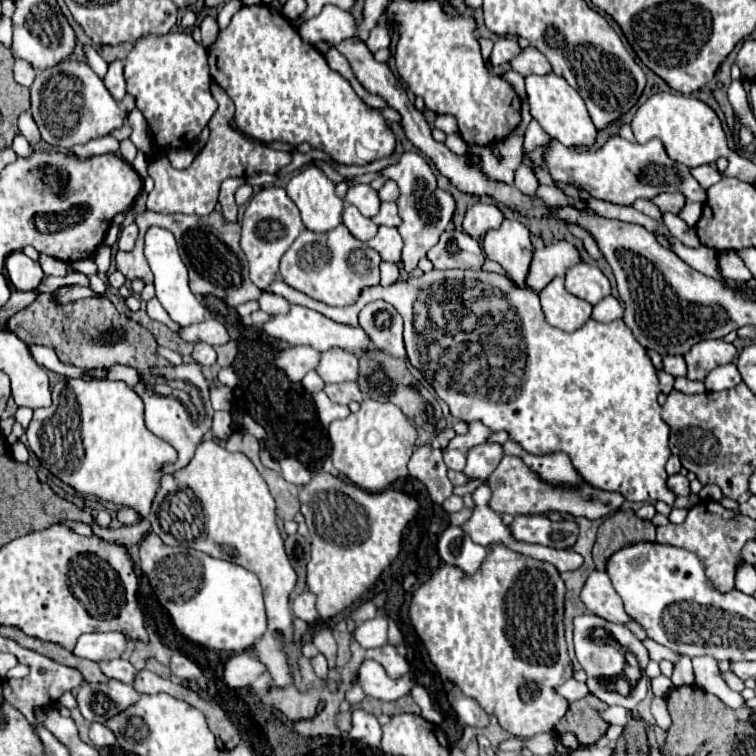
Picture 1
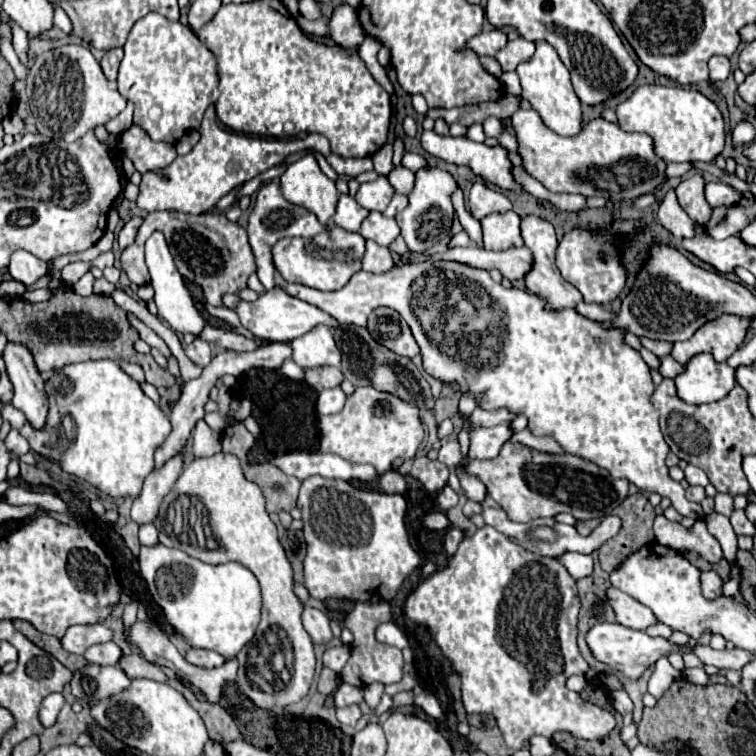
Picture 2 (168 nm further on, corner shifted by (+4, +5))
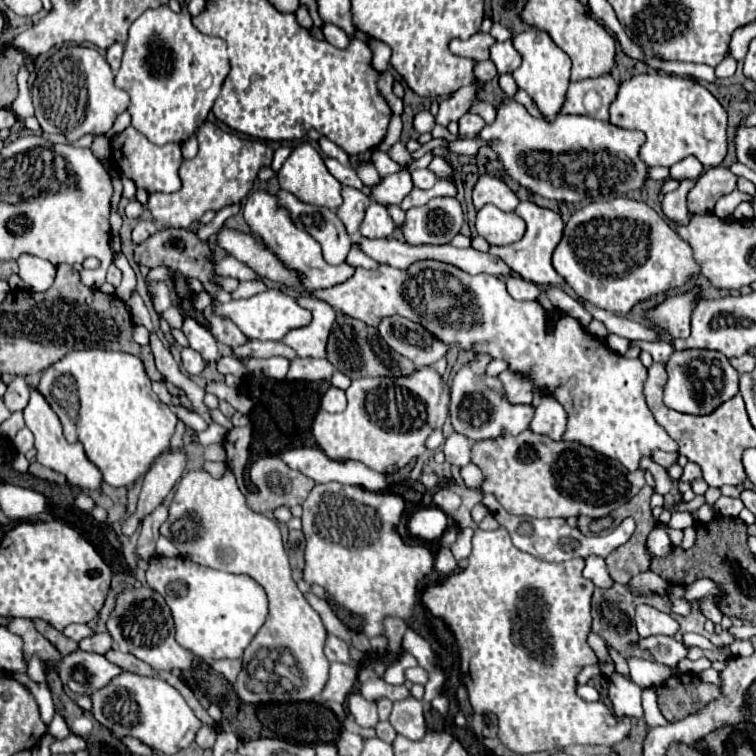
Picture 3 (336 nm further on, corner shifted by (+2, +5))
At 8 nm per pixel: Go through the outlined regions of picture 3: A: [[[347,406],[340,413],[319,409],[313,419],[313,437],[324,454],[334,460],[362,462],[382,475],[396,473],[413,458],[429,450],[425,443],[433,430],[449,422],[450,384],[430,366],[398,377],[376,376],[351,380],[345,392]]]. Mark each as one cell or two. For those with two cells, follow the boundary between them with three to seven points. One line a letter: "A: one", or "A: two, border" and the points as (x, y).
A: one

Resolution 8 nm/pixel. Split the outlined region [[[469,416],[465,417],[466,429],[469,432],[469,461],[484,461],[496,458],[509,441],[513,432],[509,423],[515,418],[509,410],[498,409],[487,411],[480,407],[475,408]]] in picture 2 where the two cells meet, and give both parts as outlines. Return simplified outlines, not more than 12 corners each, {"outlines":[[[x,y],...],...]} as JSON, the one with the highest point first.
{"outlines":[[[475,408],[466,426],[494,427],[515,418],[509,410]],[[509,423],[469,427],[469,461],[496,458]]]}

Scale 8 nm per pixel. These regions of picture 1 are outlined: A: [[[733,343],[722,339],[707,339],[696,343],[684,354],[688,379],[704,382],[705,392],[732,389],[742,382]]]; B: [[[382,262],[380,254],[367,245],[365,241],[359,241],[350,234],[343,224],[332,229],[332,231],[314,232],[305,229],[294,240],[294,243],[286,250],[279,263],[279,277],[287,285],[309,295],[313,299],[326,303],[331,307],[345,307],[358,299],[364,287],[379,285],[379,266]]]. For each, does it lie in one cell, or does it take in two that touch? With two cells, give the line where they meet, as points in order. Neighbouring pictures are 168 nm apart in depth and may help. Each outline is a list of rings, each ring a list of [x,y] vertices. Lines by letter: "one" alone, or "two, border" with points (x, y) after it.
A: two, border (735, 362), (731, 361), (726, 364), (717, 365), (703, 379), (704, 381)
B: one

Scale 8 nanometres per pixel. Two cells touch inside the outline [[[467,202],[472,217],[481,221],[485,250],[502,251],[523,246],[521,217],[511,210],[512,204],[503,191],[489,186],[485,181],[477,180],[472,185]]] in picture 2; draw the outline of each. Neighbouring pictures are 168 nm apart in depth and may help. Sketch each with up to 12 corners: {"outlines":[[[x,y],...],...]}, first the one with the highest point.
{"outlines":[[[481,180],[467,202],[479,221],[513,208],[503,191]],[[513,210],[482,218],[485,250],[523,246]]]}

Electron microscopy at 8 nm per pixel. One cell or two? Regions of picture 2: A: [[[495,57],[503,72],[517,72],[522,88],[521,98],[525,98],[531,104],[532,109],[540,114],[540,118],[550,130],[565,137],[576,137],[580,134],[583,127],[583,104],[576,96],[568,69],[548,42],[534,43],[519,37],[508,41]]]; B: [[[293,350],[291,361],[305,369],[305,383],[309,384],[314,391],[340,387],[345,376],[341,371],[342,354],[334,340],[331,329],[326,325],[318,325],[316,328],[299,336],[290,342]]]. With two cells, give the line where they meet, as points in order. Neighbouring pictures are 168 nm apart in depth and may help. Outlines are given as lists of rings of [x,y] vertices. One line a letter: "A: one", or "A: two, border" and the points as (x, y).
A: two, border (535, 43), (535, 49), (529, 60), (520, 63), (515, 69)
B: two, border (305, 369), (325, 365), (335, 366), (340, 369)

